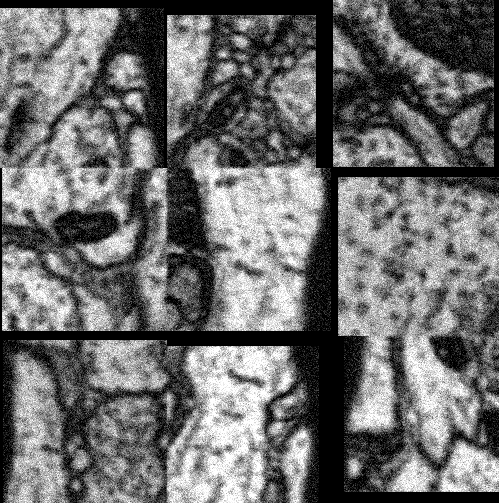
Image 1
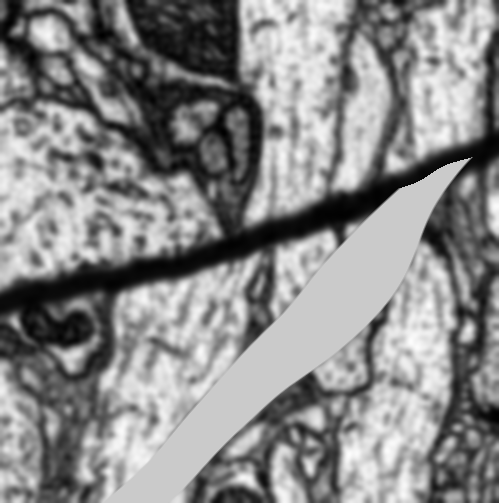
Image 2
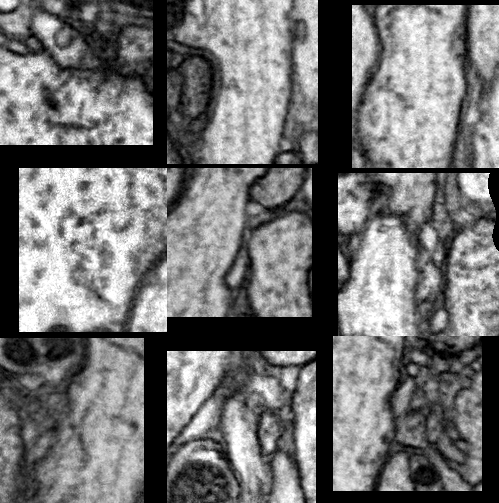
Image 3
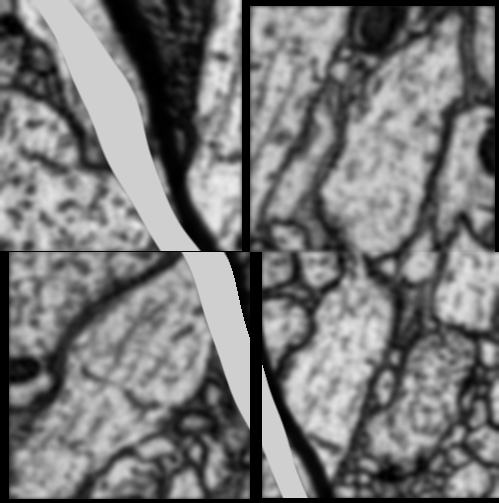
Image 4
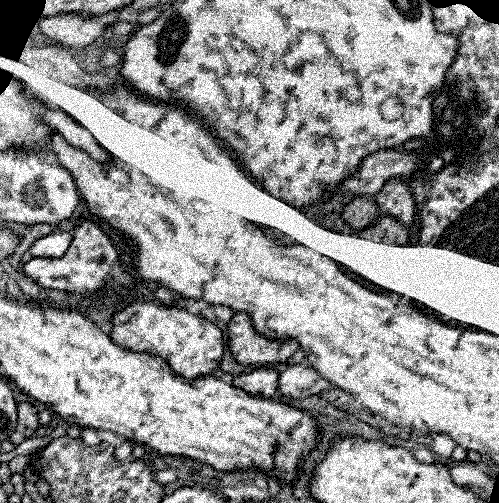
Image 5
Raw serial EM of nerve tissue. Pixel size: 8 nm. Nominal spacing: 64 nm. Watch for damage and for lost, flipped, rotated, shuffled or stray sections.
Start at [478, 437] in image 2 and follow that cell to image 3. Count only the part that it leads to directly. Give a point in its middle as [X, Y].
[432, 394]

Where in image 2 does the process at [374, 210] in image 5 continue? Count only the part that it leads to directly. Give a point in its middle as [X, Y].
[215, 153]

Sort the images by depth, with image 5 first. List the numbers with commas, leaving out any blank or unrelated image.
5, 1, 4, 2, 3

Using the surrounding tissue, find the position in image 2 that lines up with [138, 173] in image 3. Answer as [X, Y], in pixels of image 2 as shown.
[152, 228]

